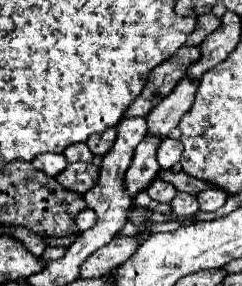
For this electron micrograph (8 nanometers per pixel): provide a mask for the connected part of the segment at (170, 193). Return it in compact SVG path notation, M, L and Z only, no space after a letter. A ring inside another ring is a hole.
M154 180L150 186L148 186L148 196L156 202L170 202L174 196L176 196L176 190L170 188L166 182L162 180Z

